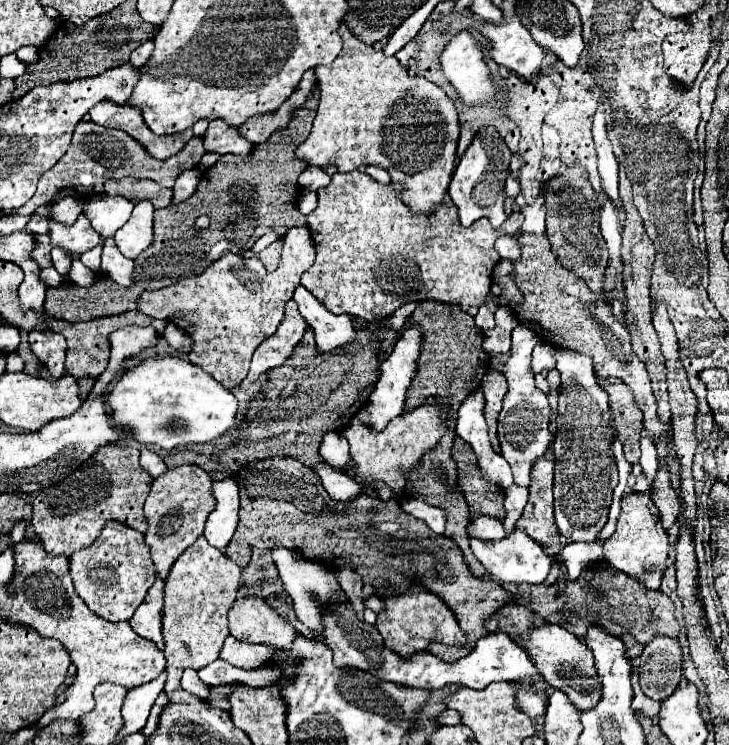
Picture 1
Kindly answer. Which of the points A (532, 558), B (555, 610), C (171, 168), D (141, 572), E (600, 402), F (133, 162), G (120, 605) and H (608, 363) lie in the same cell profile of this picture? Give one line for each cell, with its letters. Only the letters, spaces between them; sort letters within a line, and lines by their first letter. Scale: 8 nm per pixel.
A
B
C F
D G
E
H

